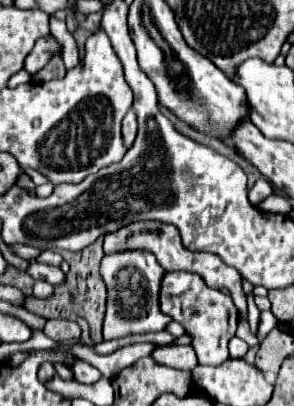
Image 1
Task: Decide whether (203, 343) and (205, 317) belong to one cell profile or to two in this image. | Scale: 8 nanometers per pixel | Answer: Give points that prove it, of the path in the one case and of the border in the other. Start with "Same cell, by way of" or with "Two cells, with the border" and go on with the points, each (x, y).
Same cell, by way of (203, 330)

